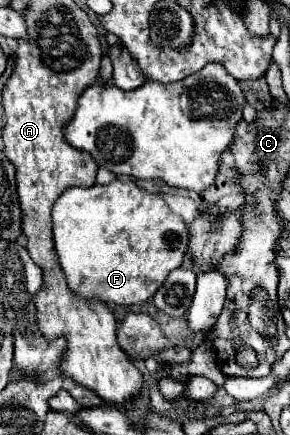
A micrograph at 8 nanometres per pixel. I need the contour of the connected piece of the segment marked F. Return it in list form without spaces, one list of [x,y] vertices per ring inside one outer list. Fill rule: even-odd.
[[[114,179],[108,185],[96,183],[92,187],[66,189],[52,209],[52,233],[70,289],[82,297],[100,297],[100,301],[116,305],[138,305],[148,301],[166,281],[168,273],[182,265],[188,245],[186,223],[170,211],[162,195],[148,193],[134,181],[122,179]]]

